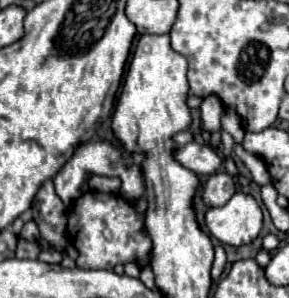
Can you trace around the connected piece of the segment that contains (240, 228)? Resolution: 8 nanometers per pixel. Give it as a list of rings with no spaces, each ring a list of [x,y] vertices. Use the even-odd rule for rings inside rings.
[[[236,192],[226,206],[210,208],[204,216],[208,232],[228,246],[250,244],[262,230],[262,210],[258,202],[244,192]]]

